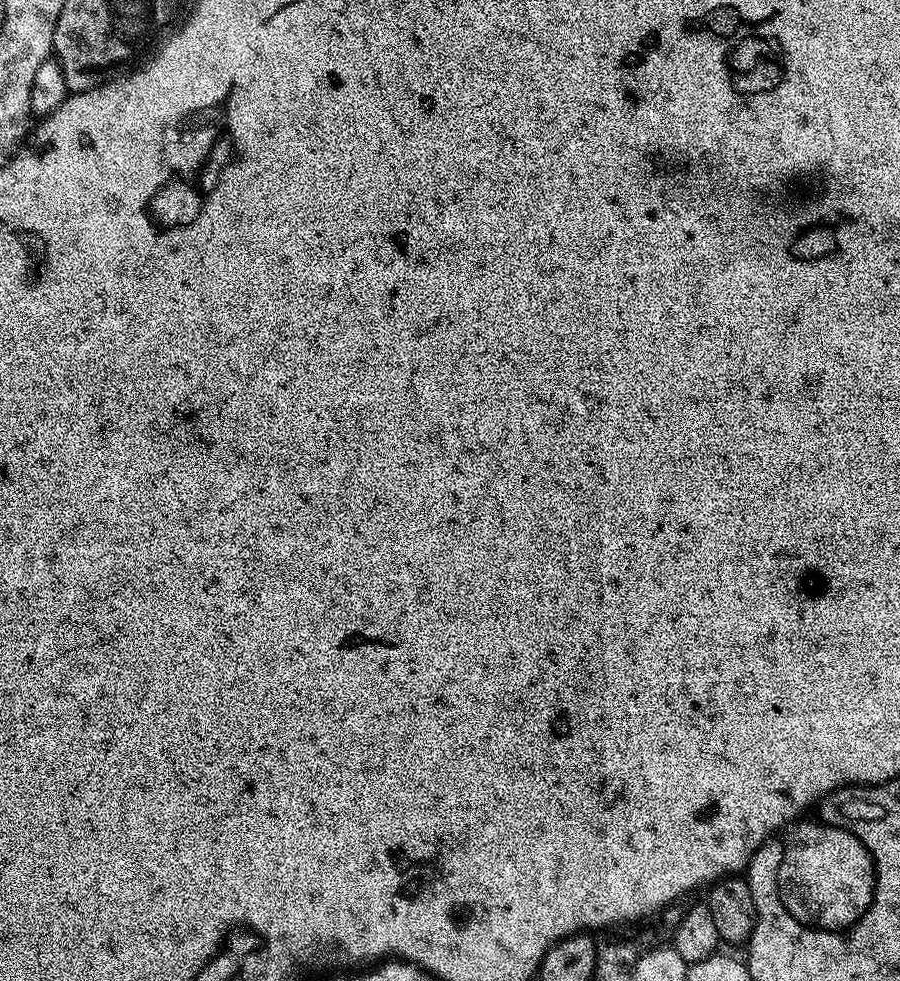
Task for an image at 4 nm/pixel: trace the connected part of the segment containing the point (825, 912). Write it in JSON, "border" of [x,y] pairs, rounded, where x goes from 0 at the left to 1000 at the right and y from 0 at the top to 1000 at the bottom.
{"border":[[[914,838],[906,839],[887,843],[877,856],[872,857],[864,885],[867,918],[880,935],[896,943],[907,943],[914,949],[939,949],[964,930],[970,919],[970,911],[973,909],[973,883],[961,860],[946,847]]]}

